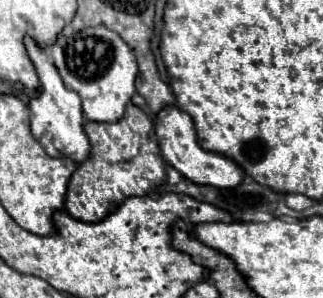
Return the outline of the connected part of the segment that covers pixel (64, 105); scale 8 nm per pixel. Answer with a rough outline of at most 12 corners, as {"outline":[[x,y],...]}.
{"outline":[[33,37],[27,53],[39,75],[31,133],[51,157],[89,157],[77,93]]}

